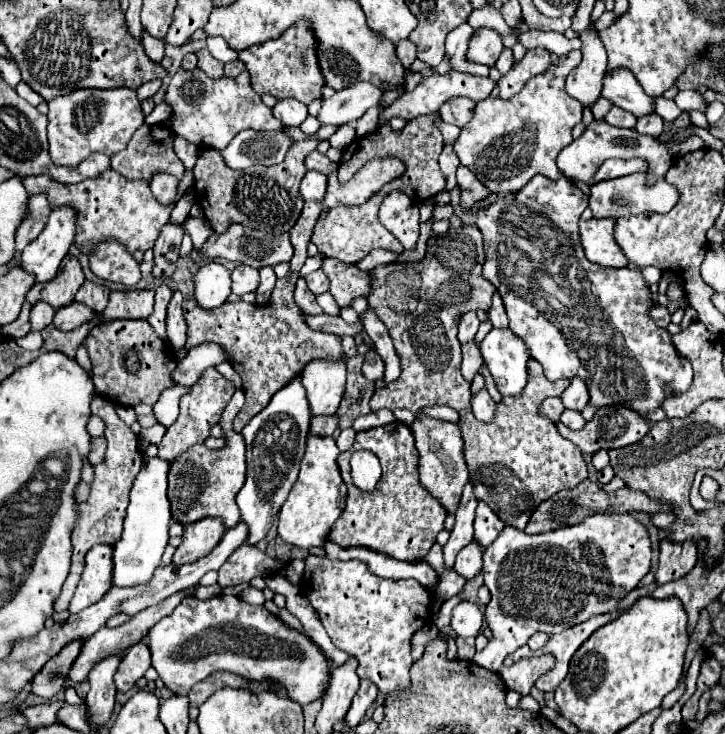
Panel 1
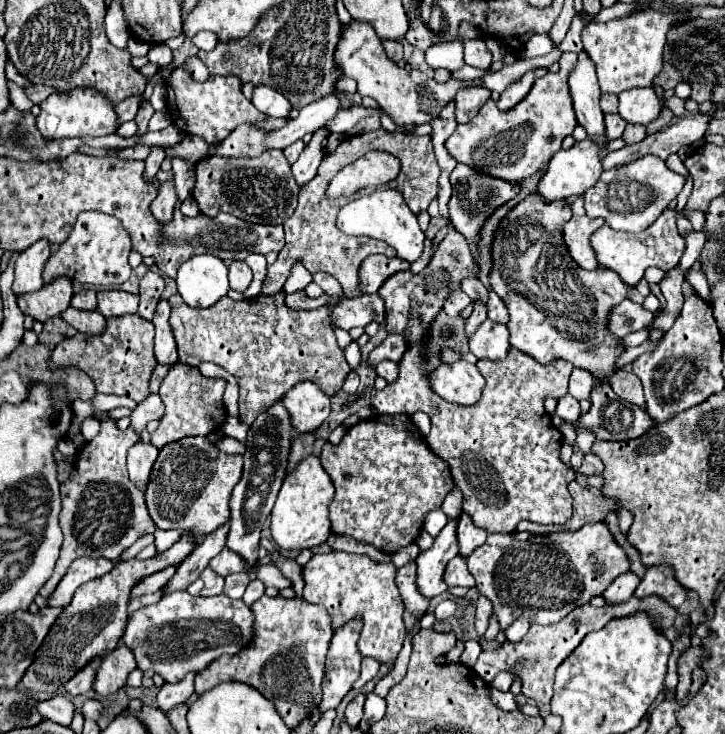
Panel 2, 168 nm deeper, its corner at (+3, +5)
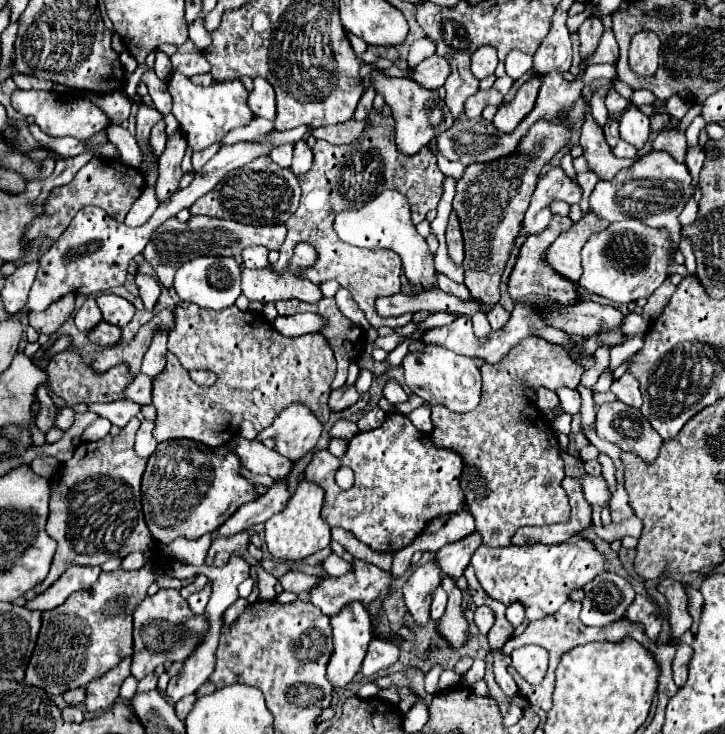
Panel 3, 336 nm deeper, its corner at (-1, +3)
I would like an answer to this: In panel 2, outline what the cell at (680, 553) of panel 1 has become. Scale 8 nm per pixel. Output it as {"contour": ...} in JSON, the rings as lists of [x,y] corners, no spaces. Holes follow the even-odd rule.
{"contour":[[[662,563],[656,567],[648,567],[642,583],[638,585],[638,589],[634,593],[638,597],[656,593],[656,595],[664,597],[672,607],[680,607],[686,601],[688,589],[680,587],[680,583],[676,583],[672,567],[664,567],[664,563]]]}

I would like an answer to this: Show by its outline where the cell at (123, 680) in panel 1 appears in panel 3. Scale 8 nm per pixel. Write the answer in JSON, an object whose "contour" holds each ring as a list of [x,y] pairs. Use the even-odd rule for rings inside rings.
{"contour":[[[130,657],[122,659],[114,669],[110,669],[106,675],[102,675],[100,679],[92,681],[86,687],[86,709],[88,711],[100,711],[100,709],[108,709],[116,699],[118,699],[118,691],[122,681],[130,675]]]}

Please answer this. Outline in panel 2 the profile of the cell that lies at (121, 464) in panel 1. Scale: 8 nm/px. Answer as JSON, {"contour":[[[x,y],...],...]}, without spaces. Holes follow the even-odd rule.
{"contour":[[[116,419],[102,421],[100,433],[86,443],[76,457],[76,467],[68,479],[60,487],[62,491],[62,511],[60,511],[60,527],[64,533],[64,543],[60,551],[60,559],[52,577],[42,585],[40,595],[50,597],[60,579],[66,575],[70,563],[82,555],[90,557],[106,557],[116,561],[124,549],[128,549],[140,535],[154,533],[156,525],[152,523],[144,495],[138,491],[126,473],[126,455],[128,449],[138,441],[138,435],[132,429],[120,431],[116,427]]]}

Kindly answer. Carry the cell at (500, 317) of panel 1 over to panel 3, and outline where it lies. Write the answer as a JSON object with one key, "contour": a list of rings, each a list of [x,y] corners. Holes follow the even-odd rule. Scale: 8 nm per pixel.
{"contour":[[[494,305],[494,307],[492,307],[492,309],[490,309],[486,315],[488,315],[490,327],[492,327],[494,331],[498,331],[498,329],[500,329],[500,327],[502,327],[502,325],[508,321],[508,317],[510,317],[510,315],[508,315],[508,313],[502,309],[502,305]]]}

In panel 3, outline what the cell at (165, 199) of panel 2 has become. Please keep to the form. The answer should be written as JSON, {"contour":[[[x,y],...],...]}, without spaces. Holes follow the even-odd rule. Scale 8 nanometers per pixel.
{"contour":[[[176,131],[172,137],[166,141],[164,153],[158,157],[158,181],[156,181],[156,197],[158,201],[168,199],[172,193],[176,193],[180,179],[182,179],[182,169],[180,161],[186,151],[186,141],[180,131]]]}

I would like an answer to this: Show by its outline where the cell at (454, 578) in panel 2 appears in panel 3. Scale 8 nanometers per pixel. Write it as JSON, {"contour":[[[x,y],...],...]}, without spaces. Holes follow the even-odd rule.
{"contour":[[[444,577],[442,579],[442,587],[448,593],[448,605],[446,605],[446,611],[444,611],[442,619],[438,621],[436,629],[438,629],[440,637],[452,649],[460,649],[470,639],[468,619],[466,619],[464,609],[460,605],[462,603],[462,591],[454,585],[454,579],[450,579],[450,577]]]}

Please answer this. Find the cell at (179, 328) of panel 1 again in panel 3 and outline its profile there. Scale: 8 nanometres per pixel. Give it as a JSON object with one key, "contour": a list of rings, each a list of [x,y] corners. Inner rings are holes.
{"contour":[[[160,331],[154,335],[154,341],[142,359],[140,373],[148,375],[148,377],[156,377],[158,373],[162,373],[164,363],[166,363],[166,351],[168,351],[166,349],[166,335],[164,335],[164,331]]]}

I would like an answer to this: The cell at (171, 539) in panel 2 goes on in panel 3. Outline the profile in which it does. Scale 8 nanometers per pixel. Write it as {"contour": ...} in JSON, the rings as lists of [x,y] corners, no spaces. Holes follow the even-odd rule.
{"contour":[[[212,533],[196,539],[196,541],[186,541],[186,539],[176,539],[174,543],[170,543],[170,547],[166,547],[164,551],[168,555],[174,555],[178,559],[186,559],[190,565],[204,565],[206,561],[206,555],[208,555],[208,549],[212,545]]]}

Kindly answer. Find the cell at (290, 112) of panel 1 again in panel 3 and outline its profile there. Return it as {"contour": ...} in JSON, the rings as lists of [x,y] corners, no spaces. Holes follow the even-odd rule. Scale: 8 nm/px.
{"contour":[[[262,77],[260,79],[254,79],[254,89],[248,97],[248,105],[250,105],[250,111],[256,115],[256,117],[264,117],[264,119],[270,119],[274,121],[276,117],[276,99],[274,99],[274,89],[268,81],[264,81]]]}

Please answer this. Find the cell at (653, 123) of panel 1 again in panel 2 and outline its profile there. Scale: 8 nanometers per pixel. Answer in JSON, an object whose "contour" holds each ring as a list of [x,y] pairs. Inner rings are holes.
{"contour":[[[628,125],[628,127],[626,127],[626,131],[624,131],[624,141],[626,141],[628,145],[632,145],[632,143],[638,143],[638,141],[642,141],[646,135],[648,135],[648,133],[646,133],[646,127]]]}

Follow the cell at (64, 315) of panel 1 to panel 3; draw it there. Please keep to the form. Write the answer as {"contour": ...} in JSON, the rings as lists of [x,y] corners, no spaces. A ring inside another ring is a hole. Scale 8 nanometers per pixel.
{"contour":[[[102,321],[100,325],[96,325],[90,333],[88,339],[100,347],[110,347],[116,345],[122,339],[122,329],[116,325],[108,325],[106,321]]]}

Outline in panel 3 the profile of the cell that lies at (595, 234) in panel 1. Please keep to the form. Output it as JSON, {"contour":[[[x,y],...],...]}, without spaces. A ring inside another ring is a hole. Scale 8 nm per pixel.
{"contour":[[[594,213],[584,215],[578,223],[574,223],[568,231],[564,231],[548,249],[546,249],[546,261],[568,281],[578,281],[582,275],[580,265],[580,249],[588,241],[592,233],[598,233],[606,229],[610,223],[602,217],[596,217]]]}

